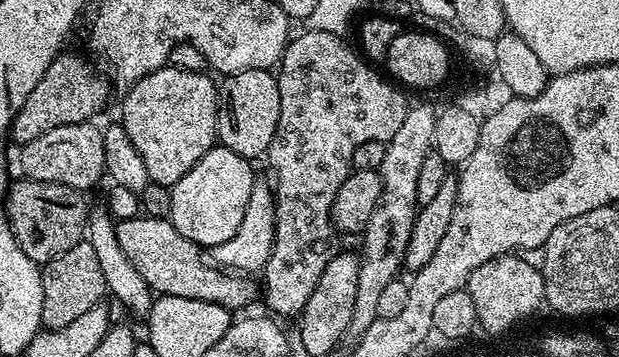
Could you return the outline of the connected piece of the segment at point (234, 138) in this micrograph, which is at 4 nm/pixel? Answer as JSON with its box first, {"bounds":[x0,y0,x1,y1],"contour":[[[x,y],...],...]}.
{"bounds":[218,69,284,160],"contour":[[[269,69],[241,70],[225,75],[221,81],[218,86],[218,142],[247,160],[255,160],[262,153],[263,157],[275,145],[279,137],[278,121],[284,115],[277,77]]]}

